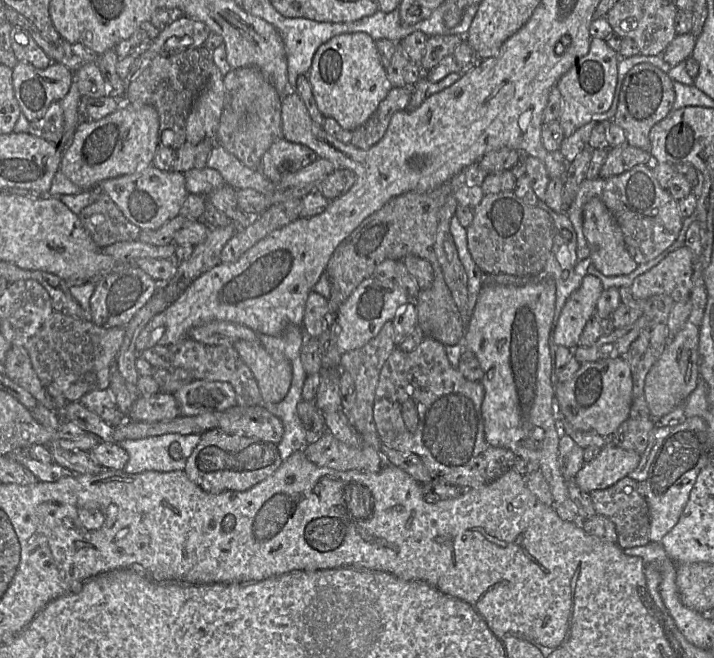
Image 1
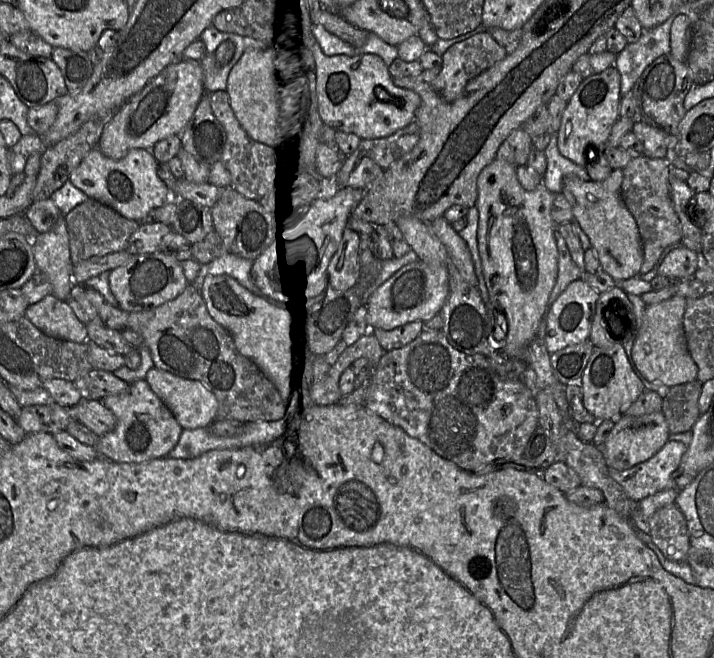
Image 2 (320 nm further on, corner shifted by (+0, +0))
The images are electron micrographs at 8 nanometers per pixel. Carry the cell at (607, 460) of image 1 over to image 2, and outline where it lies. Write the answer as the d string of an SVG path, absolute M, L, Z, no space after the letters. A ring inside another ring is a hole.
M662 411L642 416L620 415L602 446L602 453L608 468L624 471L644 462L656 454L669 440L670 432Z

